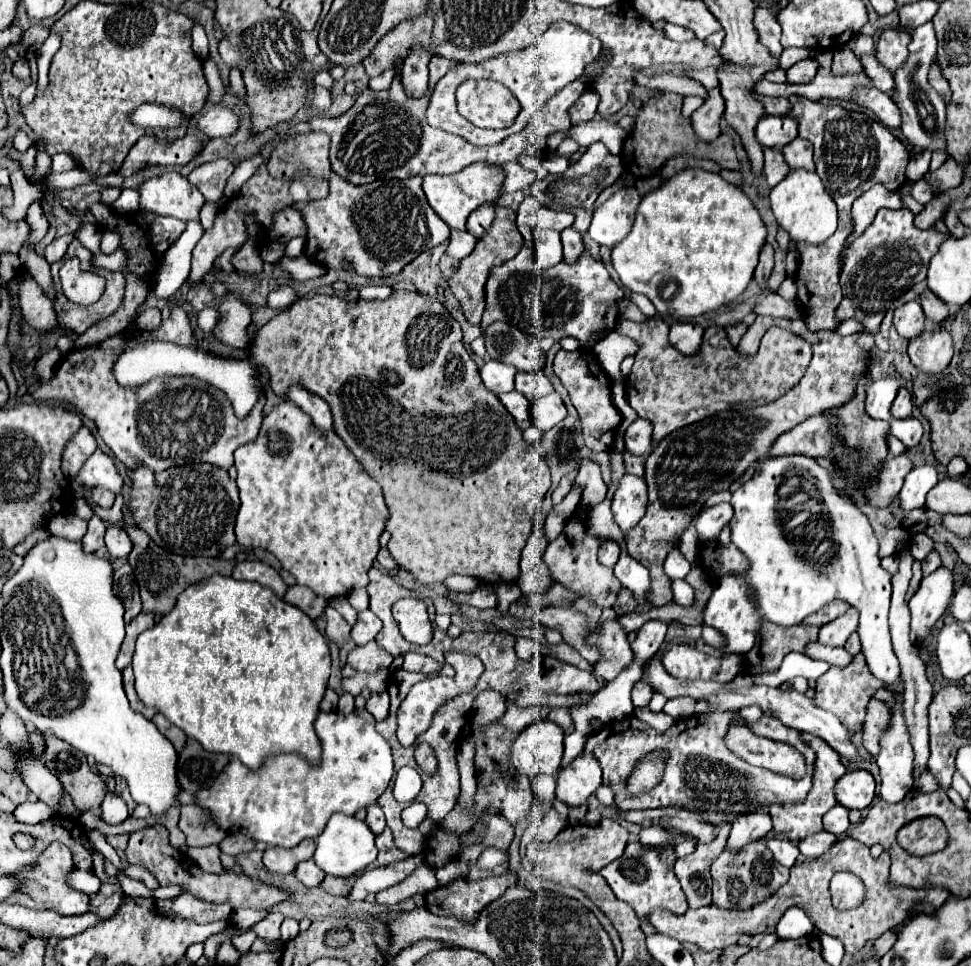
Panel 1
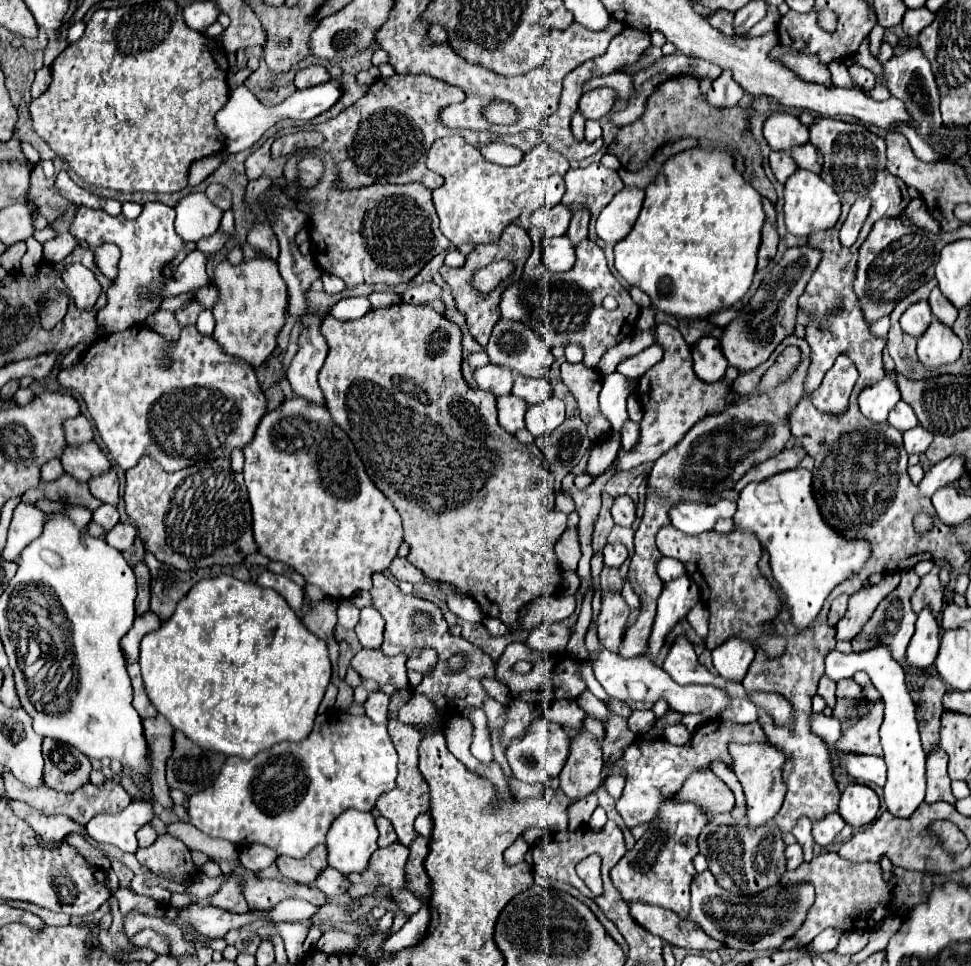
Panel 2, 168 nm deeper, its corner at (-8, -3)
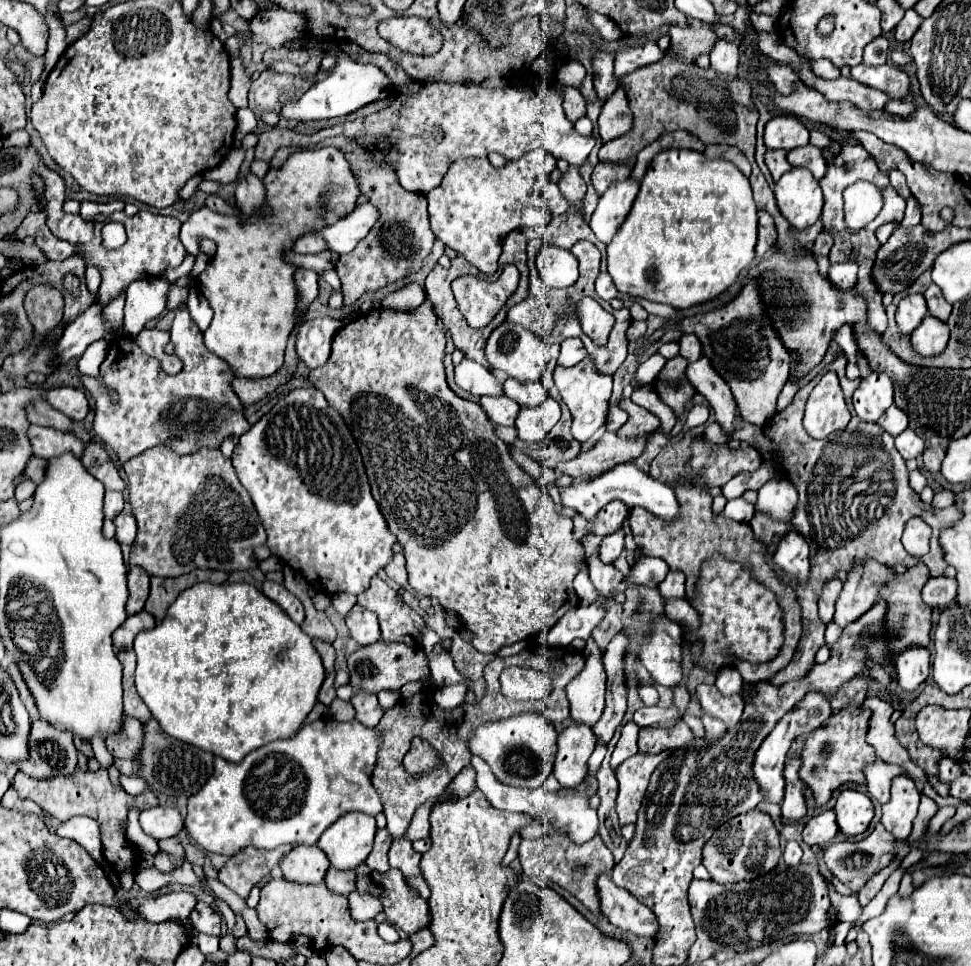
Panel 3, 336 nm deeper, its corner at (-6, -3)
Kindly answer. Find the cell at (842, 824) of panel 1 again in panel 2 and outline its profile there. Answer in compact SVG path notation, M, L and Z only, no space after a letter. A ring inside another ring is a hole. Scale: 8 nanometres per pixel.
M834 812L834 814L830 814L828 818L824 818L822 822L816 822L816 824L812 826L812 836L814 836L816 844L828 846L828 844L834 842L834 838L842 832L844 826L846 826L844 818L842 818L838 812Z

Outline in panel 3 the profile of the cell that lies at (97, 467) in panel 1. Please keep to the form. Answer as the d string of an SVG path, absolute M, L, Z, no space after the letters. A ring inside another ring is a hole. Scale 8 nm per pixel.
M30 426L28 438L32 444L34 456L44 458L44 460L60 456L64 452L72 452L72 454L80 456L84 450L84 442L78 440L76 436L54 430L54 428L46 428L46 426Z

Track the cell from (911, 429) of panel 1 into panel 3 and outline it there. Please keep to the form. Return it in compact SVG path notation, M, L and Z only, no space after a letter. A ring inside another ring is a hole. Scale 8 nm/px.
M906 428L902 434L896 436L896 448L898 448L898 452L902 454L904 460L918 458L924 450L924 440L918 438L918 434L914 434L914 430Z

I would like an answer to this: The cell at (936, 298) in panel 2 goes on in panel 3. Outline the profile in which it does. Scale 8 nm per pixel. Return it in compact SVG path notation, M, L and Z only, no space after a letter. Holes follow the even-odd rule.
M930 284L928 290L924 292L924 298L926 298L926 302L928 302L928 312L934 314L936 318L940 318L942 322L946 322L946 318L950 316L952 306L944 300L940 288L938 288L936 284Z

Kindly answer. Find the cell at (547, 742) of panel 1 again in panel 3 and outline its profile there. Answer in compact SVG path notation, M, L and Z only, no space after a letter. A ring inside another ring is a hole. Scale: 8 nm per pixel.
M524 712L476 726L472 736L468 738L468 750L472 756L480 756L502 784L538 788L552 772L556 736L558 734L554 726L540 712Z

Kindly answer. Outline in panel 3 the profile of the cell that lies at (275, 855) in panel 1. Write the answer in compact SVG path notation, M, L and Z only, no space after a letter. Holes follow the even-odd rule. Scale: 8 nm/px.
M296 846L280 860L284 878L298 884L320 884L324 882L330 862L322 850L316 846Z

